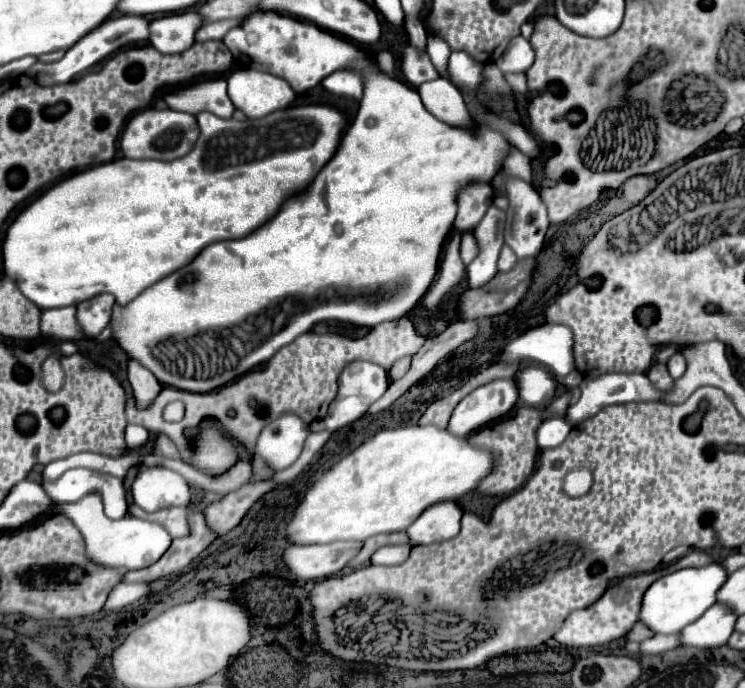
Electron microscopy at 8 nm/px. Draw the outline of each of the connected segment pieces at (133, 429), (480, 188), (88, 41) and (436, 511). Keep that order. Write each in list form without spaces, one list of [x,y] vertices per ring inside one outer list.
[[[128,424],[128,428],[126,428],[126,444],[128,444],[128,450],[140,450],[144,444],[146,444],[146,440],[150,438],[150,432],[146,430],[146,428],[142,428],[142,426],[138,426],[138,424]]]
[[[470,184],[458,196],[458,216],[454,228],[458,232],[472,232],[478,222],[484,218],[490,202],[494,198],[494,190],[490,184]]]
[[[118,16],[118,18],[112,18],[108,22],[104,22],[100,28],[92,30],[90,34],[86,34],[80,42],[76,42],[70,50],[66,50],[64,58],[58,60],[58,62],[52,62],[52,64],[42,64],[42,62],[36,62],[34,66],[30,66],[26,70],[26,74],[30,74],[40,86],[54,86],[54,84],[64,84],[64,82],[70,82],[76,74],[88,70],[92,64],[100,62],[102,58],[106,58],[108,54],[116,52],[118,48],[122,46],[128,46],[128,44],[136,44],[136,42],[146,42],[148,36],[150,36],[150,20],[144,18],[144,16]]]
[[[456,502],[434,504],[408,528],[408,536],[416,544],[436,544],[450,540],[460,532],[460,518],[462,510]]]

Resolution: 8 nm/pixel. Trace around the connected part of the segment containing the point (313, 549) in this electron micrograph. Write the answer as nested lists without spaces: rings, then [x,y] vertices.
[[[334,542],[320,546],[290,546],[284,554],[292,574],[304,580],[328,578],[338,574],[360,550],[364,542]]]

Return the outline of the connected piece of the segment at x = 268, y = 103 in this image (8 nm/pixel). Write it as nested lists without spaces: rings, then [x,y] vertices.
[[[240,68],[228,74],[226,82],[232,104],[248,118],[260,118],[274,110],[288,108],[296,98],[286,80],[252,68]]]

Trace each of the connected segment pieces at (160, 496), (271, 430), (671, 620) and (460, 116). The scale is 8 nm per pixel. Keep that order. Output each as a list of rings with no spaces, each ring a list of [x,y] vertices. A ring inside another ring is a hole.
[[[146,468],[130,484],[132,502],[144,512],[156,512],[168,506],[182,506],[190,500],[188,482],[174,470]]]
[[[286,412],[262,428],[256,454],[260,454],[270,468],[284,470],[296,462],[308,434],[310,426],[296,414]]]
[[[718,562],[700,566],[700,568],[684,568],[668,576],[662,576],[644,594],[640,622],[644,622],[656,634],[680,632],[684,626],[698,620],[716,602],[716,592],[718,588],[722,588],[726,580],[728,580],[728,572]]]
[[[438,78],[438,80],[430,80],[426,84],[420,84],[418,94],[420,94],[426,110],[432,112],[442,122],[452,124],[452,126],[466,126],[466,128],[470,128],[470,124],[474,124],[466,104],[464,104],[462,94],[446,78]]]

